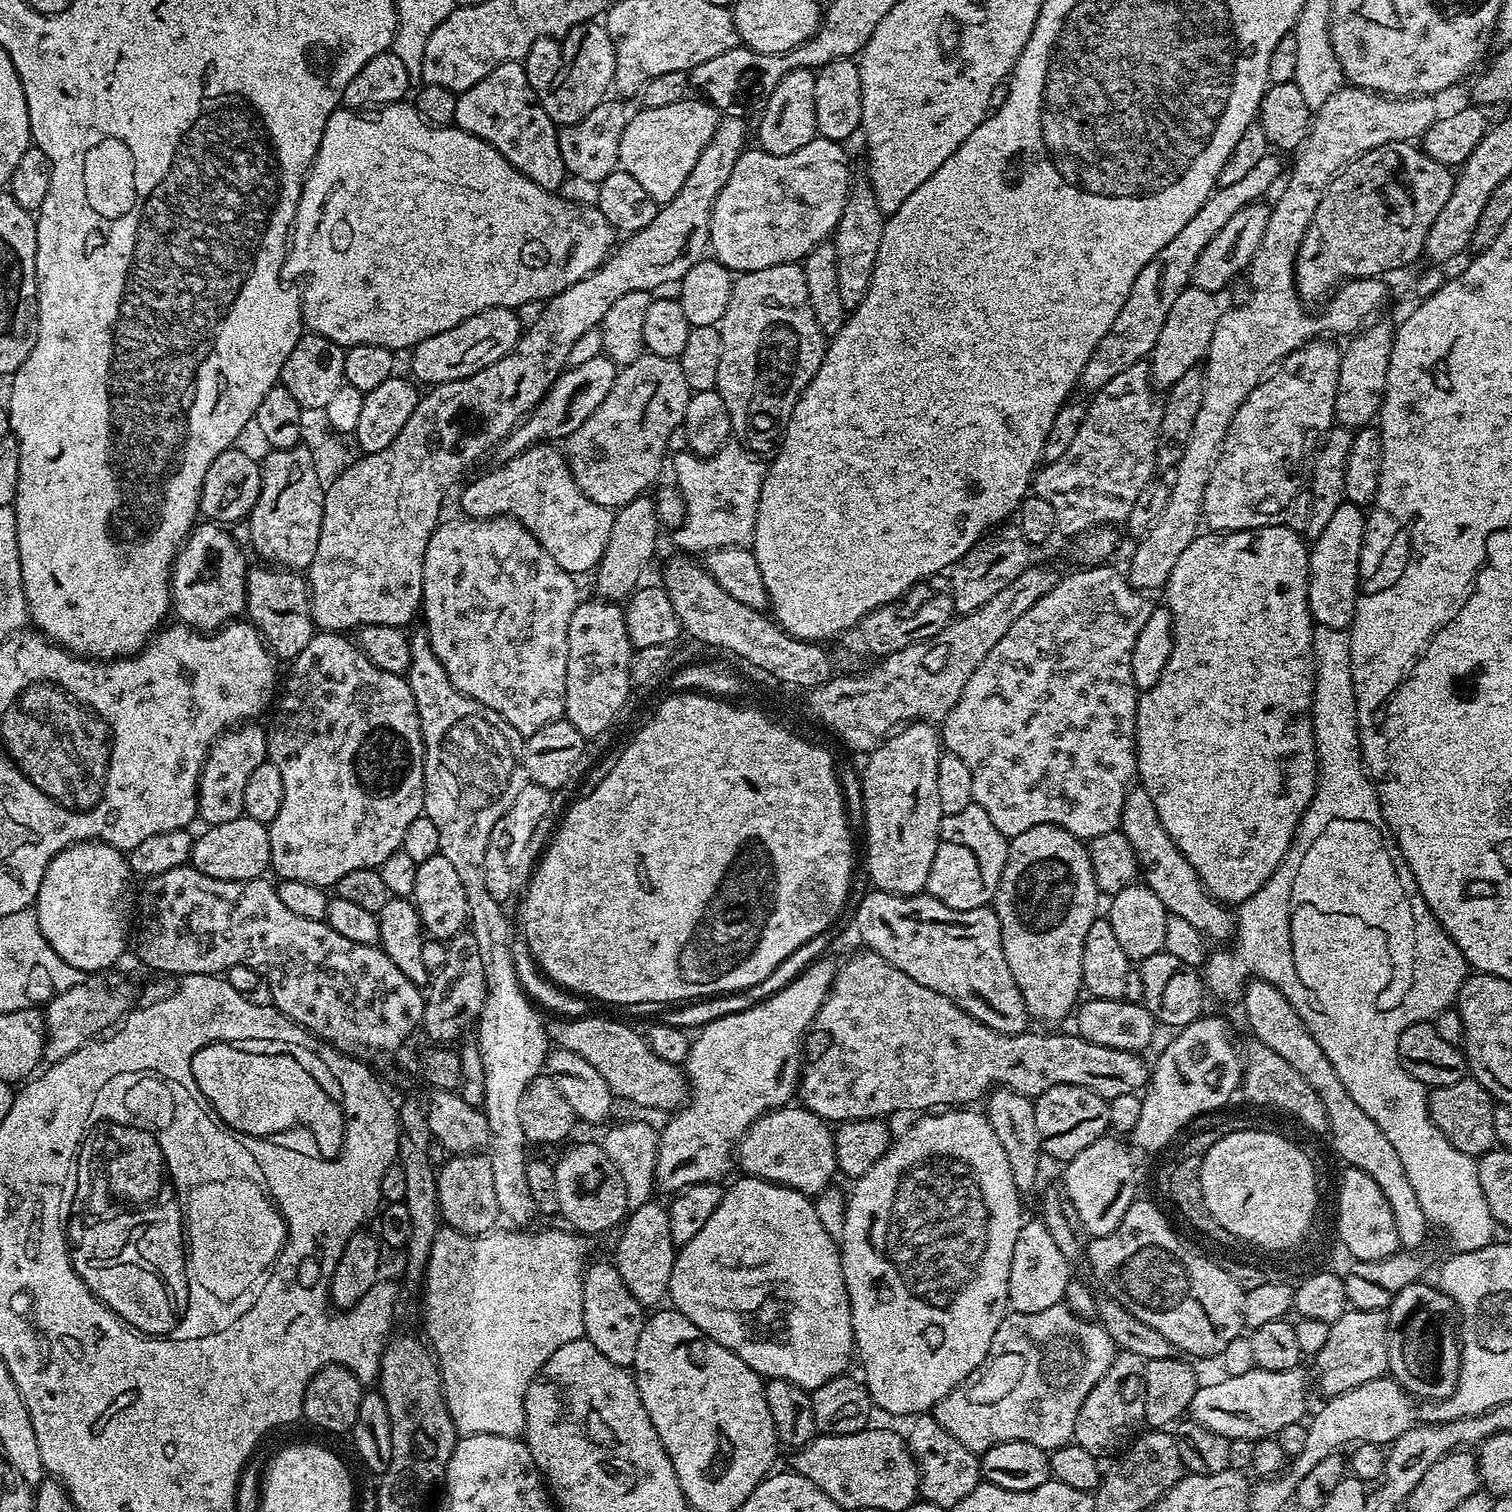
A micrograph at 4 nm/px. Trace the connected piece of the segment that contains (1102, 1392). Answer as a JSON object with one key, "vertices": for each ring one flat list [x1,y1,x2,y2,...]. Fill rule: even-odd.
{"vertices":[[1119,1351,1110,1368,1090,1390,1075,1424,1075,1443,1097,1459,1115,1455,1136,1433,1144,1421,1146,1400,1146,1362,1138,1354]]}

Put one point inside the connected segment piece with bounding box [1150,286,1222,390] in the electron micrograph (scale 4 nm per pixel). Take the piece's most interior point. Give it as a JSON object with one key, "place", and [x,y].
{"place":[1183,344]}

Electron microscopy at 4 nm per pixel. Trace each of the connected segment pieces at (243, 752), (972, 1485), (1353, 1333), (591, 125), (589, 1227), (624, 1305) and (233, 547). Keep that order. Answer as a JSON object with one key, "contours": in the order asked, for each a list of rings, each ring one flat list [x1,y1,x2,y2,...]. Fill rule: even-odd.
{"contours":[[[245,722,229,728,213,742,209,748,204,765,200,771,200,781,196,791,196,814,205,825,221,824,222,822,234,822,234,818,244,815,244,800,246,782,256,767,262,766,262,762,268,758,268,733,263,727,259,728,256,722]],[[921,1414,911,1421,912,1424,906,1431,908,1449,916,1457,916,1464,920,1467,920,1495,919,1499,934,1502,934,1506,942,1506,950,1510,970,1490,974,1490,982,1483,980,1470,980,1456,970,1451,950,1430,944,1430,936,1421,935,1415]],[[1352,1308,1342,1318,1328,1325,1330,1338,1326,1346,1314,1357,1316,1372,1320,1375,1320,1388,1325,1397,1337,1396,1362,1382,1374,1382,1388,1372,1388,1318,1383,1311,1375,1312]],[[606,98,586,118,573,124,563,125,558,131,558,150,562,150,562,162,569,177,577,176,591,186,599,185,606,174,617,171,618,142,622,142,622,130,628,125,629,109,624,109,625,101,620,98]],[[599,1143,576,1144,573,1148,567,1148,554,1160,554,1178,558,1182,559,1219,564,1219,563,1223,569,1229,580,1234,608,1232,612,1227,615,1229,630,1211,626,1182,618,1166,614,1166,610,1158,606,1158,606,1150]],[[593,1259,584,1269,582,1286,583,1339,589,1340,598,1354,610,1358,614,1366,631,1369,634,1354,638,1354,638,1338,646,1319,646,1308,626,1290,622,1274,618,1274,615,1263]],[[200,522,193,527,172,563,172,607,175,619,202,632,214,632,246,612,246,577,250,561,227,527]]]}

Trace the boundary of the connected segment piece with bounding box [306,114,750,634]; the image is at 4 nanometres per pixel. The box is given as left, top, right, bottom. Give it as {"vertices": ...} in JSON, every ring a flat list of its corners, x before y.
{"vertices":[[736,114,721,115,714,138,710,138,710,142,706,142,706,150,698,154,698,162,694,162,694,170,690,170,682,190,678,190,670,202,660,205,660,212,650,226,621,239,600,267,547,301,535,313,531,321,533,324,521,331,517,344,505,356,498,358,498,362,470,374,464,380,451,380,429,387,421,395,414,414,410,414,410,422,402,426,402,434,398,434,386,450,361,455,361,460,354,461,332,485,327,485,318,550,314,554,314,562,306,569,312,622,317,629,344,634,368,624,404,628,415,614,417,617,424,598,422,570,426,546,436,525,441,523,440,507,448,491,461,483,460,475,471,464,478,463,487,452,489,455,536,408,560,373,569,367,568,359,574,342,578,342,586,330,599,328,606,318,606,310,610,310,622,294,655,293,656,288,675,285,690,270,690,266,705,259,710,248,708,235,712,207,718,194,722,194,722,186,726,186,738,158,750,144,750,124,748,128,742,117,732,115]]}

